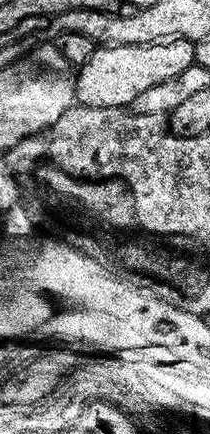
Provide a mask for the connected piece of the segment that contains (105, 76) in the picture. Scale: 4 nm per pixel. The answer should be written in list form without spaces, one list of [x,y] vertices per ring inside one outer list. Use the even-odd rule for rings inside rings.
[[[182,36],[151,40],[151,48],[143,47],[140,42],[90,47],[87,58],[76,65],[77,99],[90,108],[125,108],[132,105],[135,97],[146,92],[151,85],[163,82],[163,78],[171,78],[171,74],[183,70],[183,66],[191,63],[190,54],[191,43]]]

